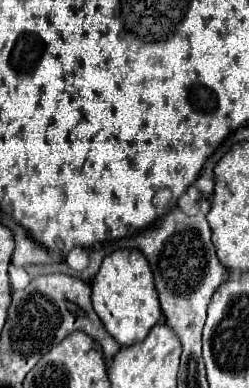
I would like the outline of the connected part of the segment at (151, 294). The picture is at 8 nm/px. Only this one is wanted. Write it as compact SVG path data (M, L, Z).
M119 249L107 255L101 263L99 273L91 283L91 289L93 289L91 303L97 317L105 325L107 333L113 339L117 339L117 343L121 343L123 347L143 341L149 329L161 319L161 307L159 307L149 263L145 255L137 249L131 249L131 251Z

